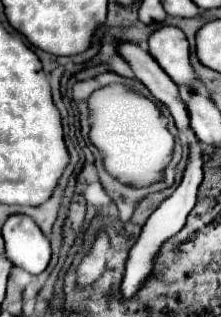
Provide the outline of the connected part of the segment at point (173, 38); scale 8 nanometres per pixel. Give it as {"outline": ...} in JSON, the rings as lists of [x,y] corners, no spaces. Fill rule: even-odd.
{"outline":[[[160,26],[148,38],[148,48],[164,72],[186,90],[194,90],[194,70],[190,66],[190,46],[184,32],[176,26]]]}

